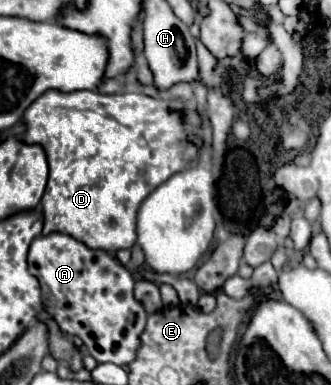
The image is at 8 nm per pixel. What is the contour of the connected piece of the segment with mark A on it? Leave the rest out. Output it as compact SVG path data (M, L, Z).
M48 234L38 236L30 244L28 250L28 270L38 278L40 290L42 290L42 304L44 310L56 320L58 328L66 336L78 336L88 354L98 362L114 362L116 366L128 366L134 358L138 348L142 346L140 334L146 328L146 310L144 306L134 298L134 278L132 274L110 254L104 250L90 250L82 242L70 238L68 234Z

